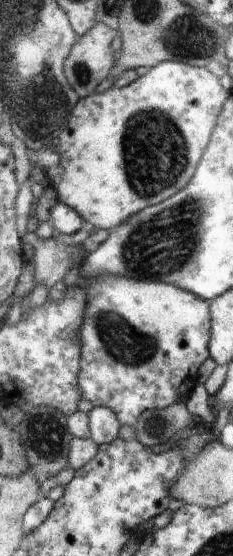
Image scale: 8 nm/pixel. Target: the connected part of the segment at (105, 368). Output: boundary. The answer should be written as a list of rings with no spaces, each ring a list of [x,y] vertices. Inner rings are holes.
[[[84,251],[83,258],[71,266],[71,270],[69,270],[69,273],[63,280],[69,288],[79,286],[83,292],[85,292],[85,288],[89,288],[89,292],[93,292],[93,304],[89,304],[89,320],[85,320],[85,332],[81,332],[81,328],[79,328],[79,392],[85,392],[85,400],[89,400],[93,407],[105,406],[111,408],[118,417],[119,424],[133,426],[145,411],[167,408],[177,404],[177,402],[183,402],[185,398],[189,398],[191,390],[199,383],[199,366],[205,362],[207,356],[210,356],[209,352],[207,352],[207,342],[211,342],[212,328],[212,314],[207,310],[209,301],[201,300],[201,297],[195,296],[193,292],[181,290],[181,288],[171,286],[171,284],[159,284],[159,282],[147,282],[147,280],[139,282],[137,279],[125,276],[111,276],[111,274],[109,276],[83,276],[81,268],[85,264],[87,255],[88,252]]]

